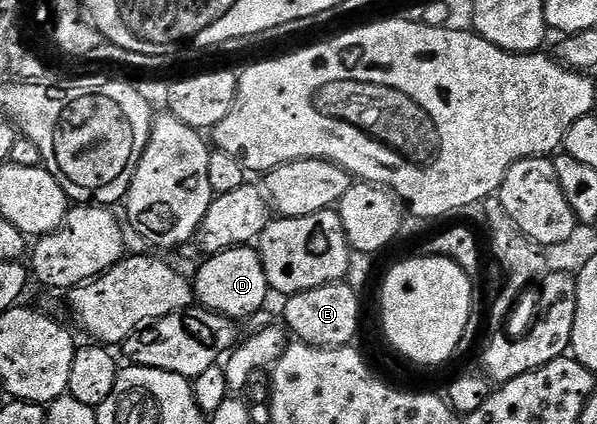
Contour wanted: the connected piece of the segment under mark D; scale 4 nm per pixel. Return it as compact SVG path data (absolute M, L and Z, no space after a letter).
M254 246L231 247L216 255L204 258L193 280L198 306L208 307L227 319L246 321L251 315L268 306L269 288L263 262Z

